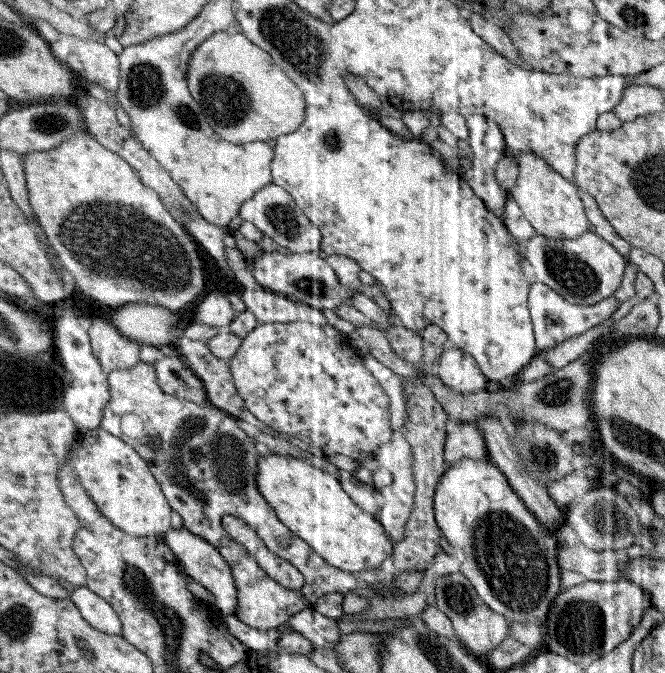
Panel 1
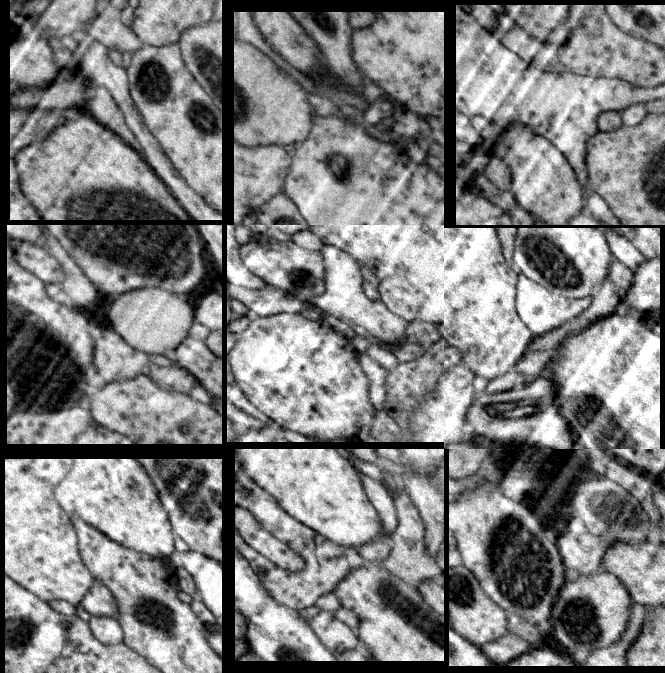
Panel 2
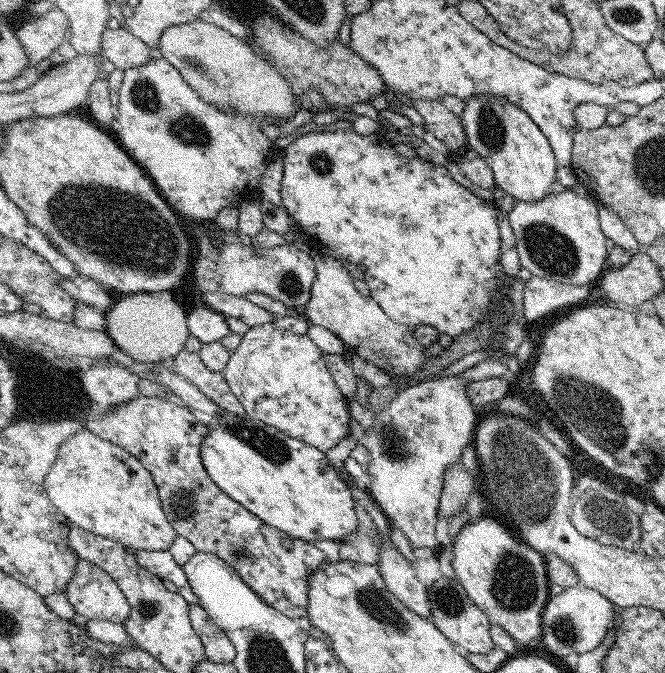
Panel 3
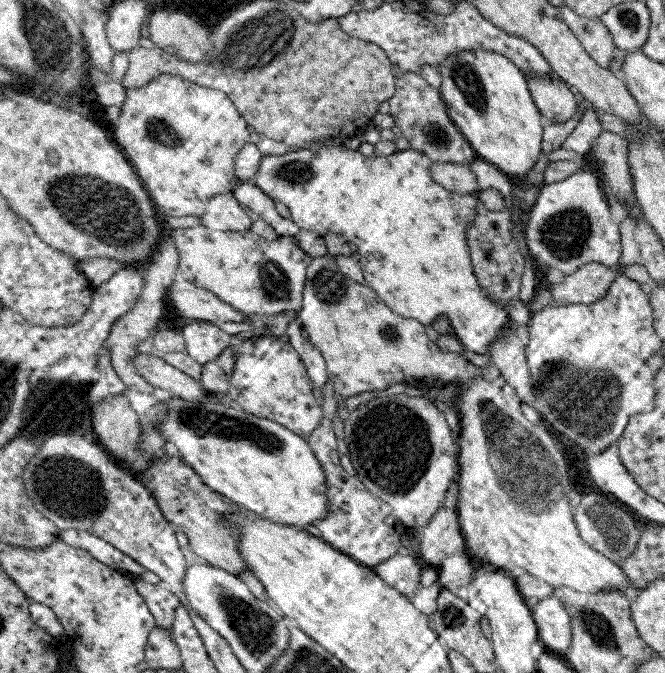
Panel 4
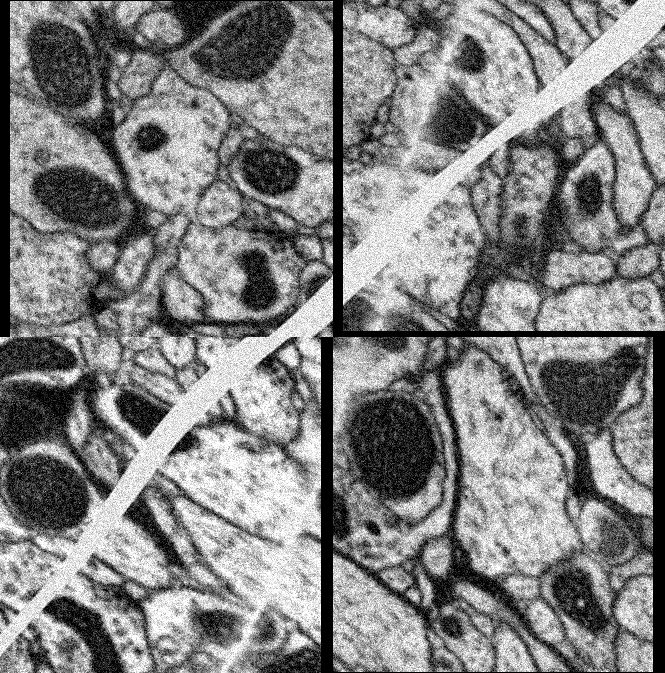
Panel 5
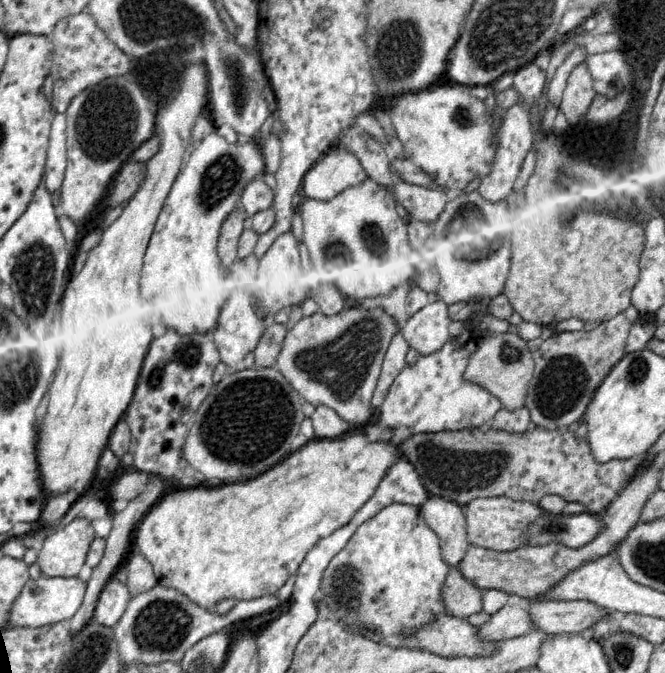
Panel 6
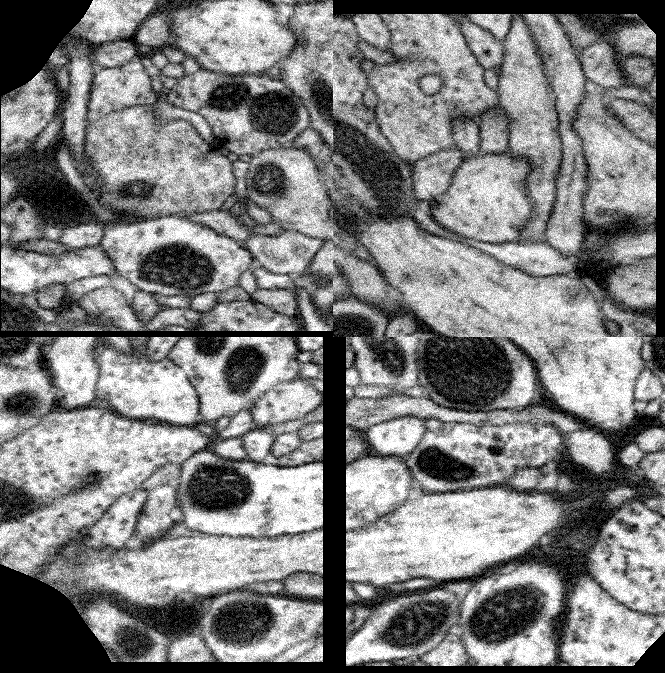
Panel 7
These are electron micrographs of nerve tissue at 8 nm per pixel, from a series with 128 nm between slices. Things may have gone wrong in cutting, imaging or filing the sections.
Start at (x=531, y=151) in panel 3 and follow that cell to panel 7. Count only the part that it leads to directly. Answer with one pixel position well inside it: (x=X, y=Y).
(x=243, y=35)

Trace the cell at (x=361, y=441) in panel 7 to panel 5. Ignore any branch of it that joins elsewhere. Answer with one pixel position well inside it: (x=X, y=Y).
(x=167, y=389)

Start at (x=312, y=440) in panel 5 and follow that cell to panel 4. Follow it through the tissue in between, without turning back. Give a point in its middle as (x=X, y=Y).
(x=316, y=366)

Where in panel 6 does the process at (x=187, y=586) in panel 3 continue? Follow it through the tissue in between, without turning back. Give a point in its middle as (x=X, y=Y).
(x=56, y=163)

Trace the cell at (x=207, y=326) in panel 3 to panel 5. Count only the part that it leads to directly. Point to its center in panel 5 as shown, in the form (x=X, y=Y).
(x=182, y=351)

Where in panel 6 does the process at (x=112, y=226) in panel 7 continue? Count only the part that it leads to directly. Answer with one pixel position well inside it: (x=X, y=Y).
(x=474, y=253)

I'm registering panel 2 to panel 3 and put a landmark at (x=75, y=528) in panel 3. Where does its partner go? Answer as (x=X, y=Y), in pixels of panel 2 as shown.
(x=80, y=537)

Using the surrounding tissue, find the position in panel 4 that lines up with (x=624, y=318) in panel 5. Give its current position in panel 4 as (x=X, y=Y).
(x=609, y=331)

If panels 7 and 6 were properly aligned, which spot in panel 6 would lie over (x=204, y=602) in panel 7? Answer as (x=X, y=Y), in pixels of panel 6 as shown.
(x=141, y=100)

